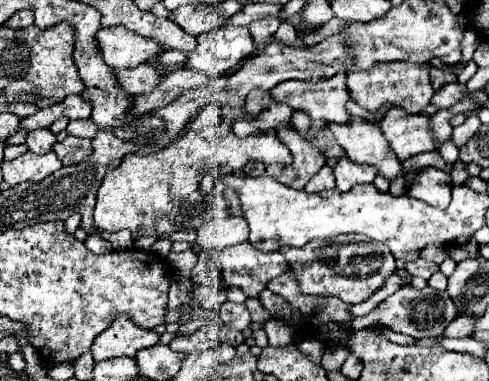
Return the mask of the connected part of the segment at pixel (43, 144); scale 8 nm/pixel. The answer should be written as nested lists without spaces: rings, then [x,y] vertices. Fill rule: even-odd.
[[[39,129],[39,131],[31,131],[27,135],[27,147],[29,151],[37,153],[37,155],[43,155],[43,153],[49,153],[53,151],[53,145],[55,145],[55,135],[51,129]]]

